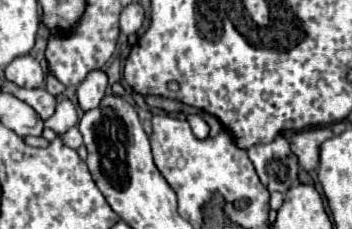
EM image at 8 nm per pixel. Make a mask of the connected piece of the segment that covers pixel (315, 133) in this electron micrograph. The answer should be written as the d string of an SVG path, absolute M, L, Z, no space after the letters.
M329 126L307 128L307 130L297 132L291 138L291 150L297 154L301 168L311 172L311 170L315 170L319 166L319 146L327 138L333 138L333 130Z

